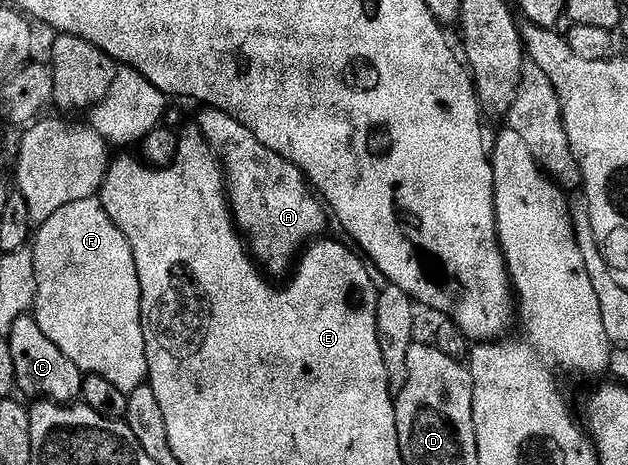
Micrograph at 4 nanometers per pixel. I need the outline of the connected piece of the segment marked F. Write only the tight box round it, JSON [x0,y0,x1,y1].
[33,197,148,394]

